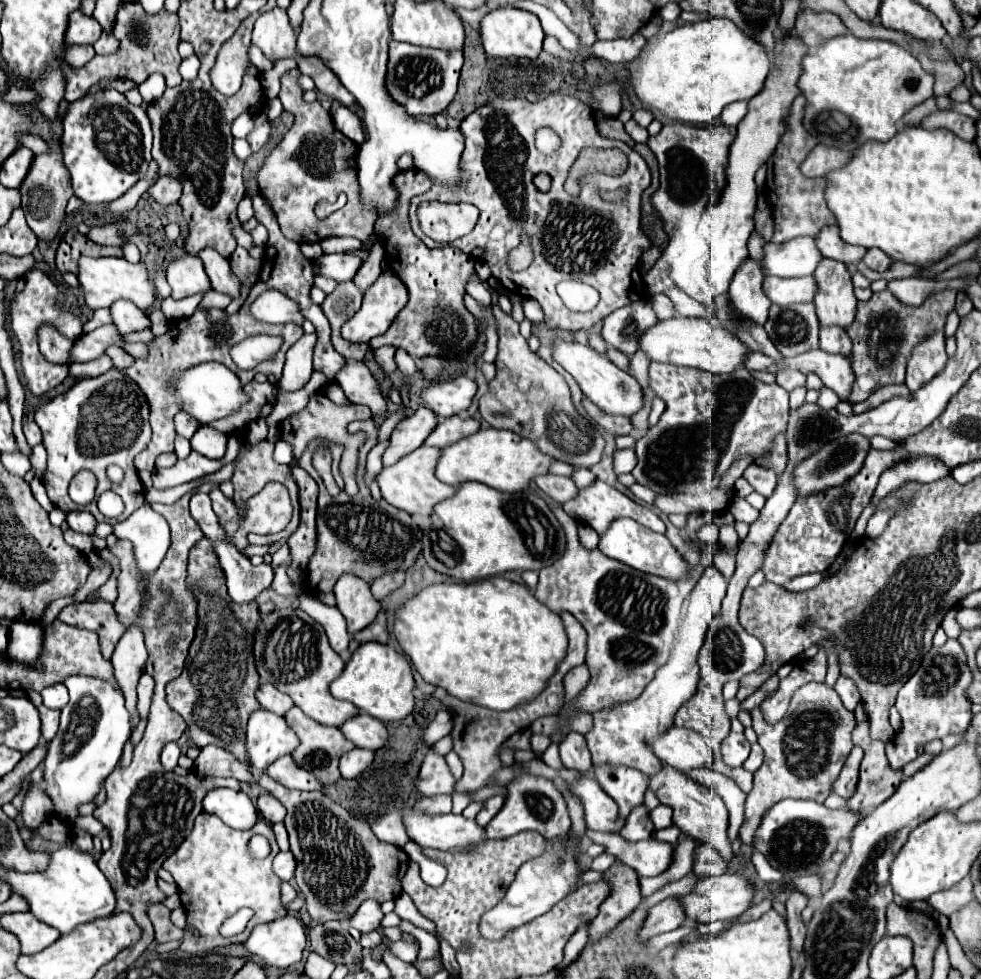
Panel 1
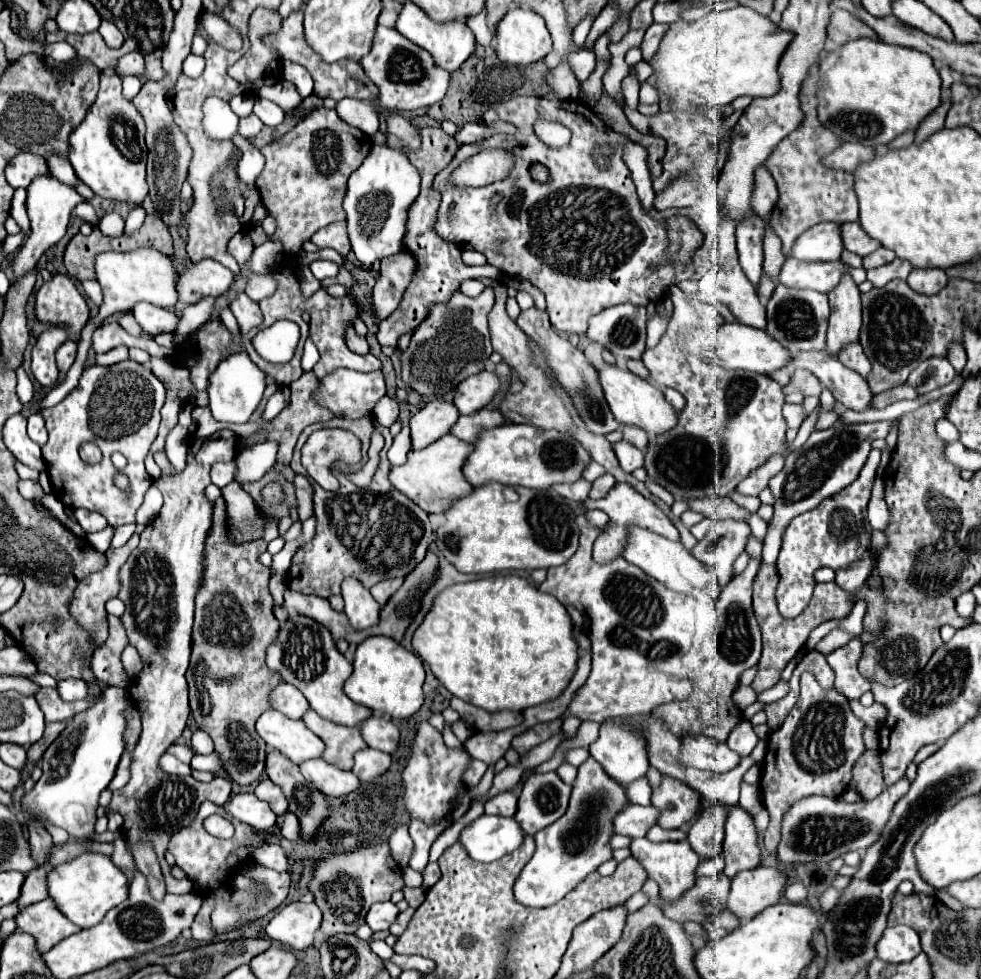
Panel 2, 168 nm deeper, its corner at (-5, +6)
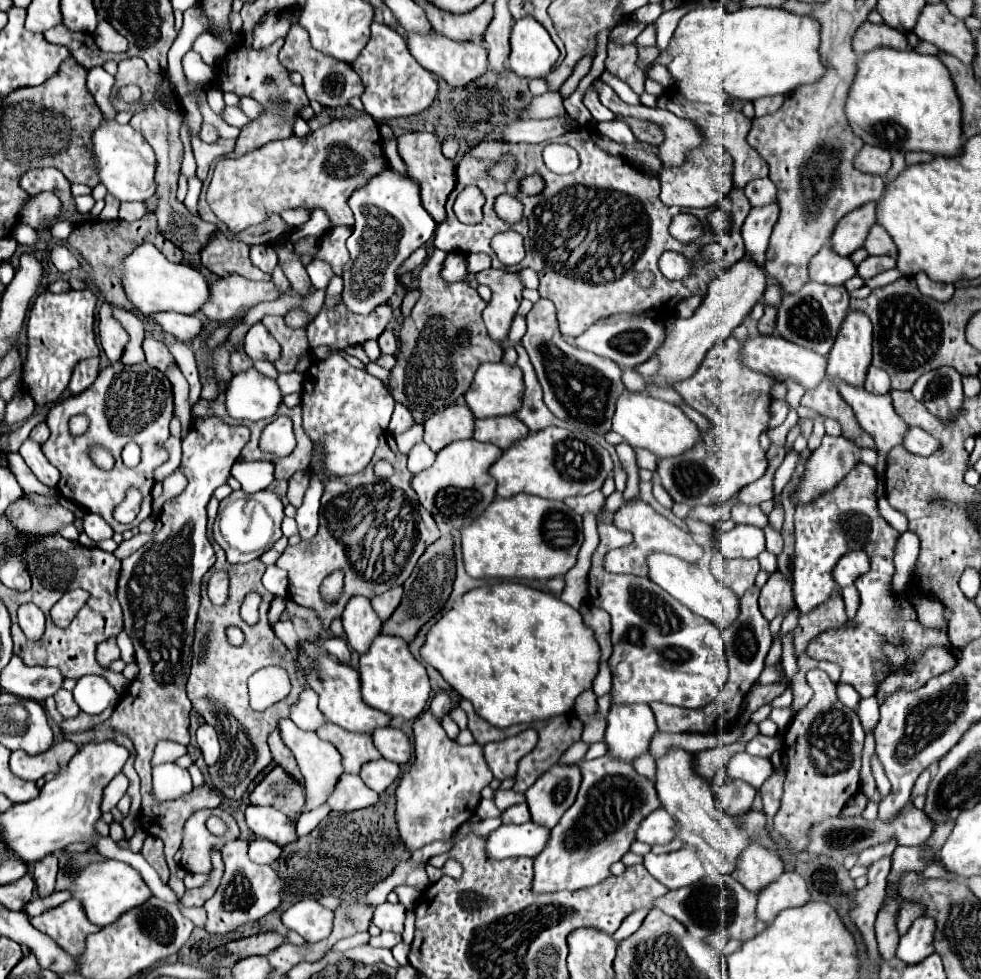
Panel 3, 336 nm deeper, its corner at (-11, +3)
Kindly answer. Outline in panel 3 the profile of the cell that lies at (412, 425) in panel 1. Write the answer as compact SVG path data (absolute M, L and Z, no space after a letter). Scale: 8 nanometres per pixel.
M451 405L425 421L423 441L437 453L453 441L471 439L473 421L475 417L467 405Z

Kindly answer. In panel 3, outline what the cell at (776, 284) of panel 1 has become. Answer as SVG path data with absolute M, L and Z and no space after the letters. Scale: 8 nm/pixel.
M823 247L813 261L809 261L809 279L825 285L843 285L857 273L857 267L849 257L835 255L829 247Z

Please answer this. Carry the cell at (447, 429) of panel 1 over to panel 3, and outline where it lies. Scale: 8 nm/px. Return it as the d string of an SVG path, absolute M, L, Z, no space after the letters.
M515 415L505 417L489 417L489 419L475 419L473 439L493 443L499 449L507 449L517 439L527 437L529 429L521 423Z

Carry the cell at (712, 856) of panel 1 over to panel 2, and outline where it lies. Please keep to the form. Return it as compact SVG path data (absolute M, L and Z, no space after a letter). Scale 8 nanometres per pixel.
M711 802L709 808L703 810L695 820L695 824L691 826L687 840L691 848L701 856L701 860L721 854L725 838L725 820L727 820L727 804Z

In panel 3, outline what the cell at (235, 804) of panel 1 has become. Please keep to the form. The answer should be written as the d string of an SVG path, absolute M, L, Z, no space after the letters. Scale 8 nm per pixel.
M249 805L245 809L245 819L249 829L255 833L255 837L269 839L279 847L285 847L297 839L293 823L287 821L287 817L273 807Z

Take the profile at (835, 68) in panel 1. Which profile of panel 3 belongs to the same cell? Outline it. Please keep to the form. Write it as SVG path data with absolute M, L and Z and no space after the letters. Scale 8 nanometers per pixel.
M877 47L867 51L853 77L845 101L845 115L853 133L867 145L877 145L887 151L929 151L935 155L957 155L961 151L961 105L955 93L947 67L933 55L921 55L913 49L897 51L891 47Z

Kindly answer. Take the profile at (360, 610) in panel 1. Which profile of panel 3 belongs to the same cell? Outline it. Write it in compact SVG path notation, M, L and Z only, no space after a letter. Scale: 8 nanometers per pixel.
M353 597L349 599L345 611L343 611L343 627L349 645L357 653L365 653L371 645L371 641L381 633L383 621L373 611L371 601L365 597Z

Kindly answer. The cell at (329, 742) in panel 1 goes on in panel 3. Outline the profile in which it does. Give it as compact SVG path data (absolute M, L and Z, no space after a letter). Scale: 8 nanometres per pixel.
M325 723L317 729L317 735L333 743L343 755L343 767L347 773L359 773L365 761L379 759L381 753L375 749L369 733L349 733L339 725Z

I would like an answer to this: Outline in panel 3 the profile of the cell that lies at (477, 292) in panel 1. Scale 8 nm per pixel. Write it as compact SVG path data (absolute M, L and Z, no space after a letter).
M431 249L429 259L425 259L419 269L421 297L411 315L403 321L399 333L401 345L395 355L397 365L391 369L391 379L385 381L395 401L401 401L407 409L439 411L457 403L471 387L479 365L497 363L503 357L501 345L489 337L483 325L481 313L487 303L479 297L477 289L465 281L447 285L439 277L445 255L447 251Z

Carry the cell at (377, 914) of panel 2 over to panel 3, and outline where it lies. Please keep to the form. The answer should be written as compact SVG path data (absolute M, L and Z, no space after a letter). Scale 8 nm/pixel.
M383 903L377 905L373 913L373 923L381 931L393 931L393 933L403 933L403 923L405 923L405 907L401 903Z

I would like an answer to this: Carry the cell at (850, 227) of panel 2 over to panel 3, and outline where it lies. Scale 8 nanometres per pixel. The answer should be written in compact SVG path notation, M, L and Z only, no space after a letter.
M877 223L871 227L871 231L869 231L863 247L867 249L869 255L891 255L891 257L897 257L897 247L895 247L893 239Z

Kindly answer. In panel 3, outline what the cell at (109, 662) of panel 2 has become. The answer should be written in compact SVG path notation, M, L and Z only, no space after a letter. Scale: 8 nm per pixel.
M109 637L107 641L103 641L103 643L99 643L99 647L97 647L97 661L99 661L99 665L101 667L109 667L113 661L117 661L121 657L121 651L119 651L119 647L117 647L117 641L115 641L115 637Z

